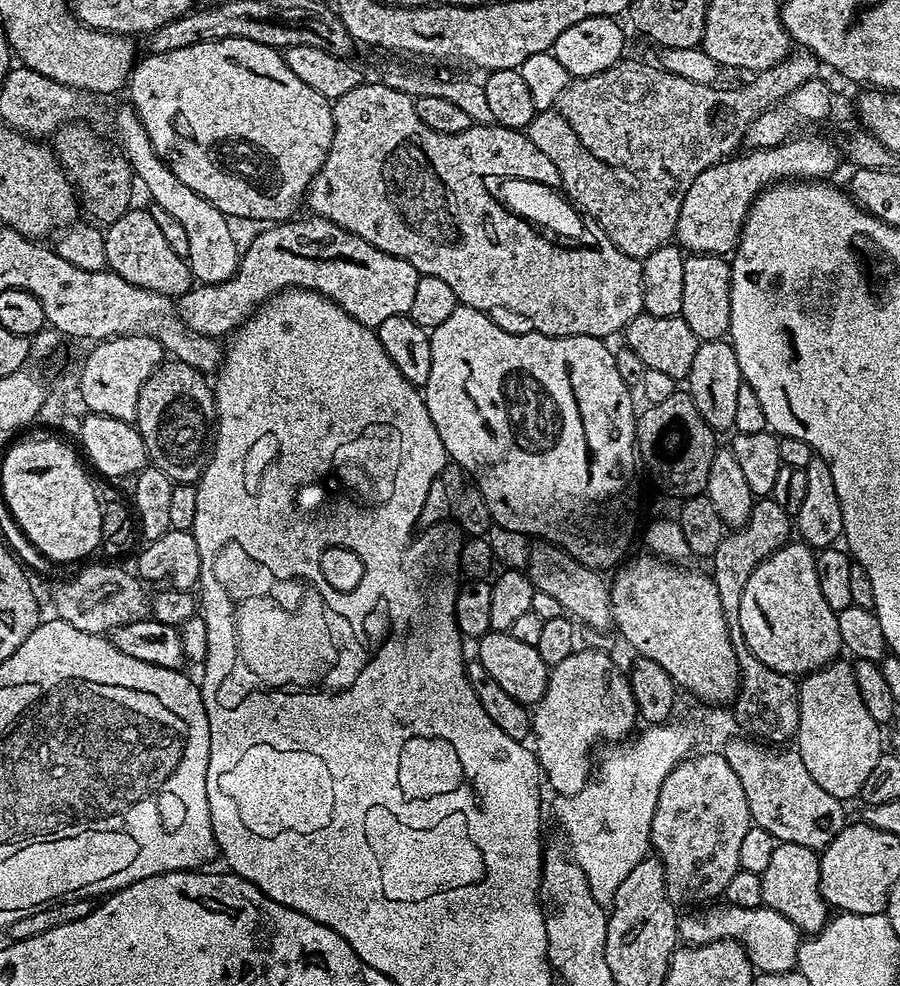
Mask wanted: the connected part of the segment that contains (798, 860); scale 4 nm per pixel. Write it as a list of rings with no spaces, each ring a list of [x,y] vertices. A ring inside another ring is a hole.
[[[777,843],[766,870],[760,873],[760,881],[764,899],[763,907],[773,908],[783,917],[788,918],[801,934],[815,934],[824,929],[830,919],[830,905],[824,901],[824,895],[820,889],[820,858],[815,851],[802,845]]]

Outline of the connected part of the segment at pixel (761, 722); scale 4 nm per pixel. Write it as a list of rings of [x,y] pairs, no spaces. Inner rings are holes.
[[[760,498],[753,503],[748,521],[740,528],[729,531],[724,537],[722,546],[718,546],[718,550],[710,558],[711,563],[720,564],[722,575],[729,576],[732,579],[728,584],[728,588],[732,592],[727,592],[727,590],[721,591],[720,601],[722,602],[722,610],[726,618],[726,626],[728,631],[732,633],[732,644],[736,647],[736,657],[740,667],[740,688],[736,691],[734,701],[736,720],[749,737],[772,745],[783,746],[787,745],[795,737],[798,730],[798,722],[800,721],[800,690],[797,681],[793,677],[782,674],[778,670],[770,670],[770,666],[758,662],[758,658],[754,658],[752,651],[746,647],[740,633],[740,627],[738,626],[738,602],[740,601],[739,592],[746,586],[746,578],[750,578],[750,574],[754,574],[756,567],[770,554],[777,552],[783,544],[789,543],[791,536],[788,535],[793,535],[793,532],[794,520],[790,513],[782,510],[782,506],[778,506],[778,502],[774,502],[770,498]]]

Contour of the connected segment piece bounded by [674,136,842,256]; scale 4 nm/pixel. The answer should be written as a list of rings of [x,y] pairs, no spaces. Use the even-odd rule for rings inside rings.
[[[808,136],[805,140],[793,138],[779,144],[773,148],[753,148],[745,151],[745,156],[733,154],[727,160],[702,170],[698,178],[694,178],[694,186],[686,190],[686,198],[682,198],[682,210],[678,210],[678,226],[674,237],[675,243],[679,245],[685,253],[701,252],[711,256],[724,256],[735,249],[740,240],[740,231],[744,228],[744,219],[748,217],[748,212],[752,209],[752,202],[769,187],[773,182],[792,182],[797,178],[811,180],[813,182],[823,181],[836,167],[842,164],[842,156],[828,140],[823,140],[820,136]]]

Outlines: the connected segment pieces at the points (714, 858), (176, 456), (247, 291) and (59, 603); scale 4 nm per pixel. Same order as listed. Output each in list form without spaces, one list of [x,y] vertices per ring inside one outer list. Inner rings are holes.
[[[704,750],[701,753],[701,756],[689,755],[687,760],[676,764],[674,770],[666,774],[662,790],[658,794],[658,806],[652,823],[650,848],[655,859],[662,862],[666,878],[666,894],[677,906],[683,904],[704,906],[723,897],[730,878],[734,878],[734,874],[741,871],[742,838],[746,838],[746,830],[753,827],[746,793],[742,790],[733,767],[718,751]]]
[[[168,358],[154,369],[140,387],[134,426],[140,432],[142,442],[146,446],[151,467],[162,470],[162,474],[169,476],[173,484],[195,484],[208,465],[210,455],[208,443],[215,418],[216,398],[209,377],[194,366],[186,366],[186,362]]]
[[[313,215],[312,220],[292,218],[260,232],[243,249],[240,264],[226,282],[200,284],[178,300],[178,319],[189,332],[224,338],[235,332],[264,301],[286,288],[308,288],[333,300],[350,318],[375,329],[386,318],[406,316],[414,302],[420,272],[402,258],[378,250],[350,234],[333,220]]]
[[[92,564],[89,568],[82,569],[73,580],[57,586],[56,593],[52,596],[52,604],[56,607],[55,615],[74,626],[74,630],[97,634],[108,634],[114,628],[145,619],[150,612],[146,596],[144,600],[145,585],[129,572],[124,568],[115,568],[112,564]]]

